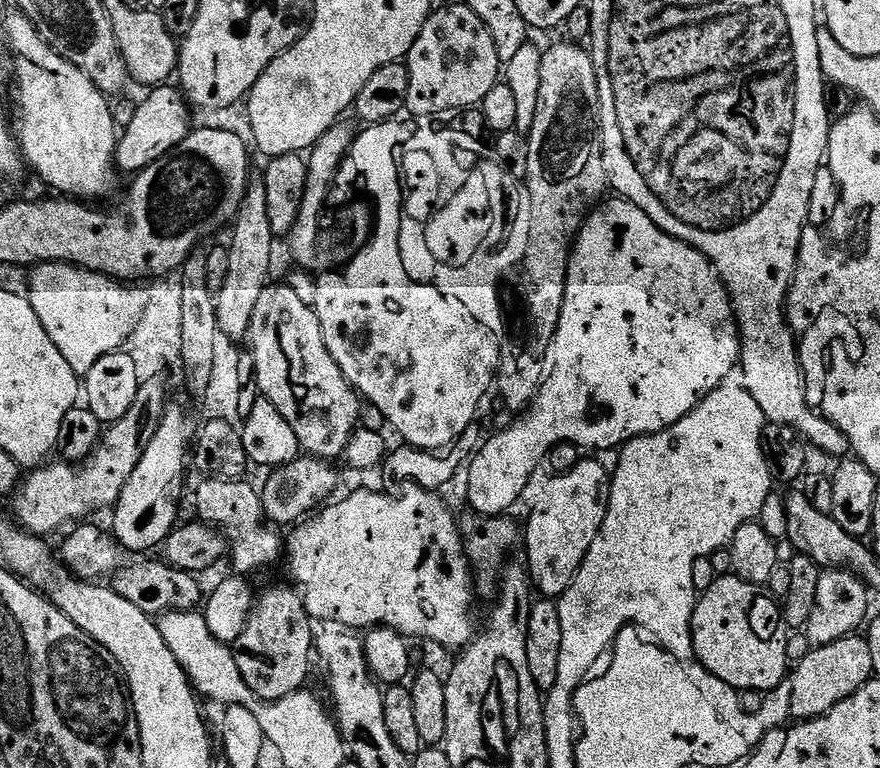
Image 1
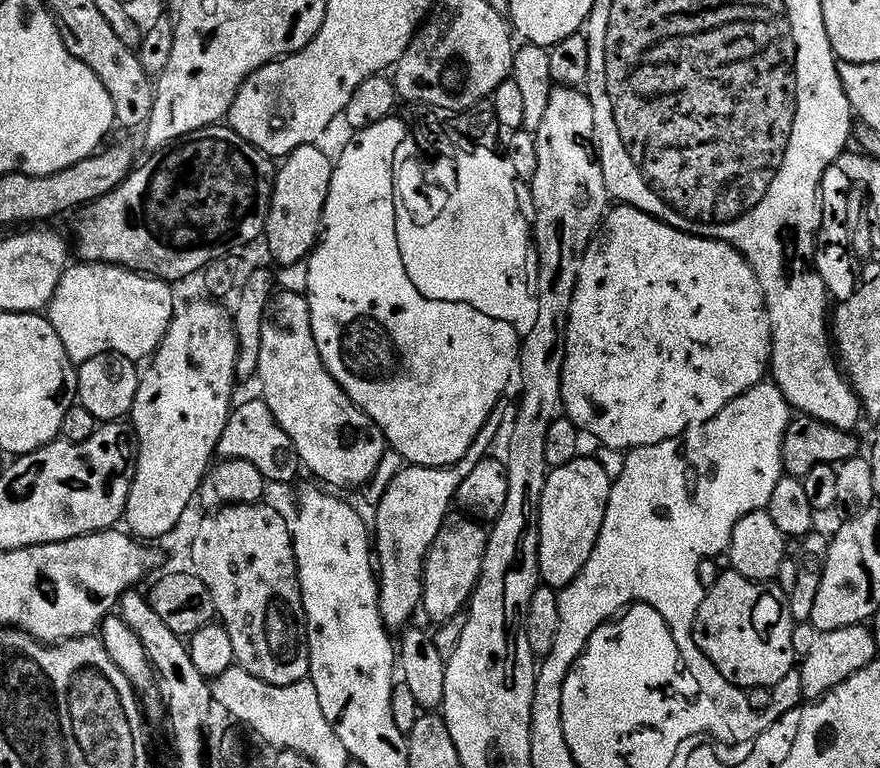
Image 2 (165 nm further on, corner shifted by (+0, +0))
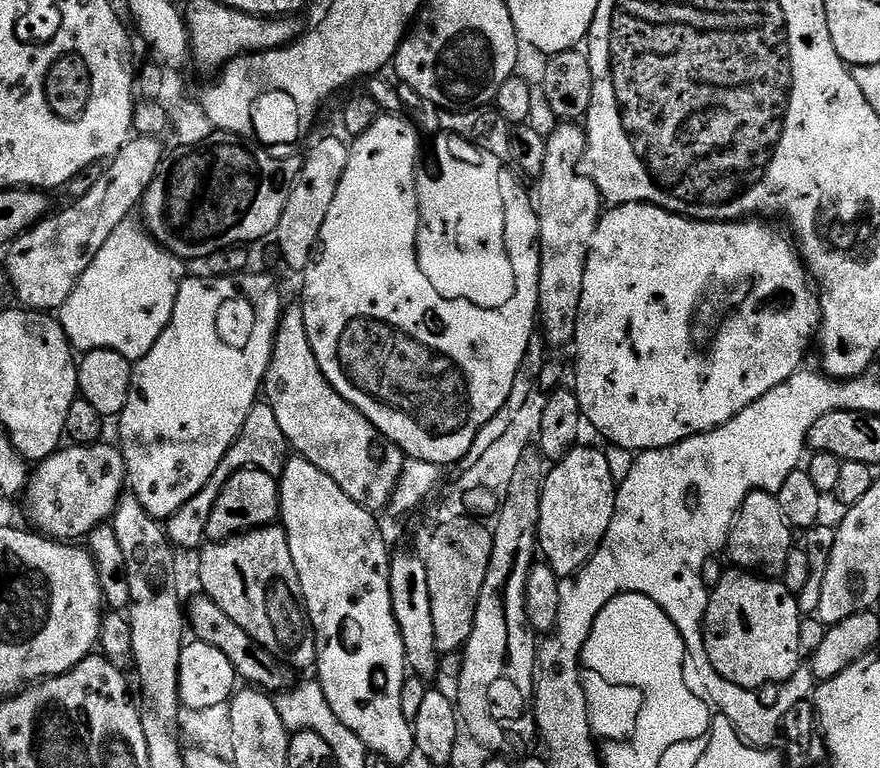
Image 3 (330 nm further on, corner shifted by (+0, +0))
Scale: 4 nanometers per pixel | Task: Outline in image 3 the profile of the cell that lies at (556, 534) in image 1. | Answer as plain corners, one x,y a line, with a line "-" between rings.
577,446
563,460
551,465
540,490
540,521
536,523
536,534
539,555
554,570
557,578
575,576
599,550
616,513
617,487
618,482
610,474
610,465
606,463
603,451
599,447
596,449

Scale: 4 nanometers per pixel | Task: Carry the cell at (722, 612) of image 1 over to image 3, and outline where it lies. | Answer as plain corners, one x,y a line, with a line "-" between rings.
731,570
720,581
717,582
716,588
711,589
708,597
708,609
704,611
704,622
702,631
704,633
704,649
710,658
710,662
714,666
716,673
722,678
726,678
732,684
737,684
739,688
746,688
749,690
757,690
763,683
776,683
781,685
785,680
788,680
796,670
802,666
802,653
800,651
800,639
798,638
798,630
800,629
801,615
800,615
800,601
785,586
779,579
765,578
759,574
753,574
743,570

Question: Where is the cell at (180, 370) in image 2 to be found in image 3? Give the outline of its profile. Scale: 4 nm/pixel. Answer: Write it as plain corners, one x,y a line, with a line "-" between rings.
251,270
230,276
189,275
180,283
178,298
174,302
174,314
170,318
166,330
162,330
158,342
154,342
150,354
135,361
132,369
132,381
130,382
130,394
126,398
126,406
120,411
118,417
118,423
120,423
118,447
124,454
126,480
130,485
130,492
145,508
146,514
159,522
167,521
168,517
173,516
178,509
186,506
186,502
195,498
198,490
202,490
202,486
206,486
206,482
210,482
210,474
214,474
214,470
218,470
218,462
222,462
222,458
230,450
232,443
240,437
240,431
250,414
250,410
258,403
264,376
270,366
270,358
276,341
276,327
280,325
282,311
280,292
270,277
271,275

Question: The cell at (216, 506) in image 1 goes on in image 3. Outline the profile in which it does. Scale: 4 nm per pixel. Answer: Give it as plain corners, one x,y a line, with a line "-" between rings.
283,527
256,528
229,540
208,542
199,549
198,555
203,595
209,596
226,618
234,618
254,642
276,657
289,652
293,665
313,663
314,644
309,639
309,629
300,628
300,623
306,620
306,609
300,599
298,570
294,570
288,534

